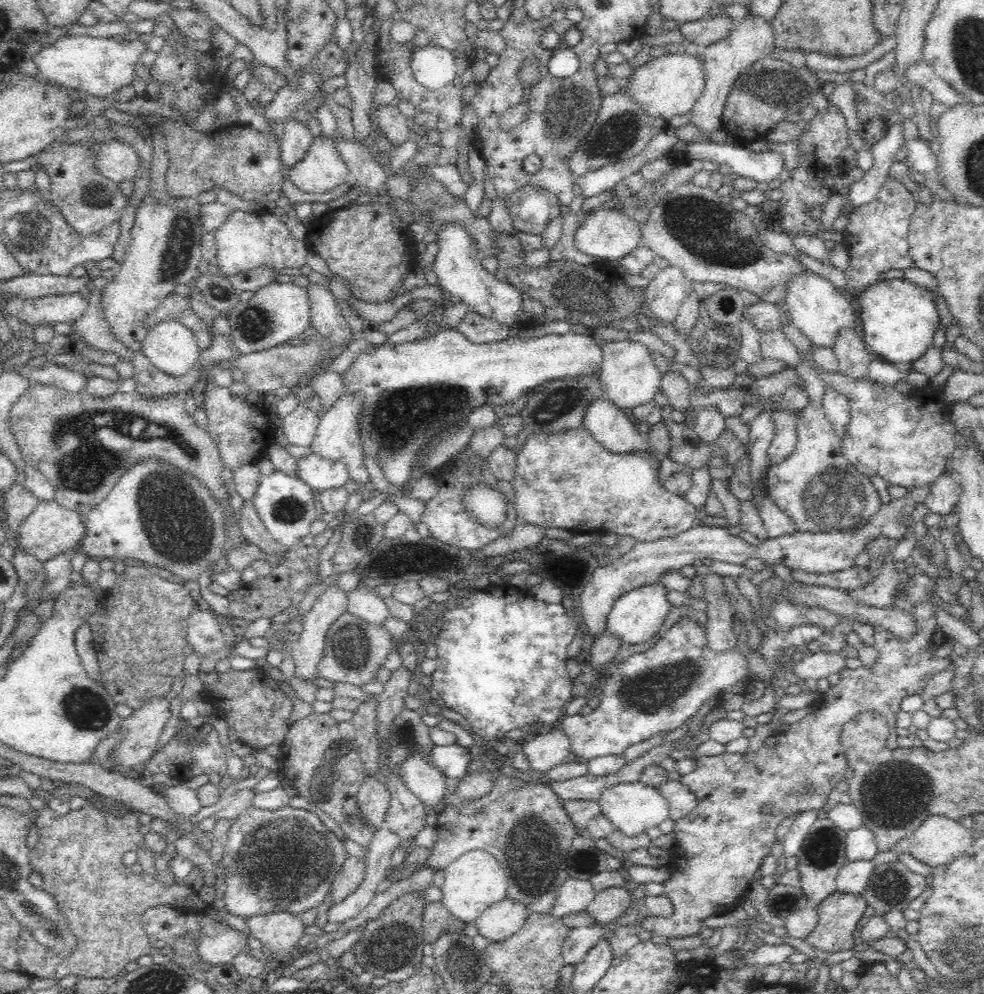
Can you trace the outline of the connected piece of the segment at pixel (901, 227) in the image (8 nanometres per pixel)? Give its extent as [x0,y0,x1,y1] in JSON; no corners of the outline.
[842,178,917,295]

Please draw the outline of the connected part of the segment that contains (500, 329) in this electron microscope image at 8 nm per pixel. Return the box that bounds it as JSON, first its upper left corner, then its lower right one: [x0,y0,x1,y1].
[456,312,509,345]

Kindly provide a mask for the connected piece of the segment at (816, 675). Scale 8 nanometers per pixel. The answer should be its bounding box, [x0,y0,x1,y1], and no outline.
[792,650,847,683]

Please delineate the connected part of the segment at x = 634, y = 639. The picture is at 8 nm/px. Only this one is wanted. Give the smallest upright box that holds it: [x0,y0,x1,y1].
[606,582,671,644]

